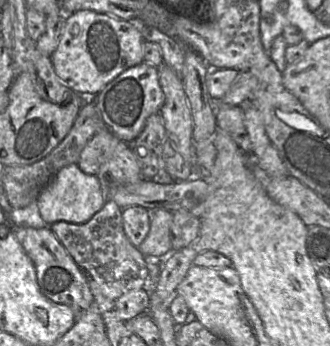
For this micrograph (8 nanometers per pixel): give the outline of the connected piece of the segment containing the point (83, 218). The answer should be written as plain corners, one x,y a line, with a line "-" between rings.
70,164
54,175
36,201
41,217
51,225
58,221
85,223
104,206
107,199
96,175
84,173
78,164

